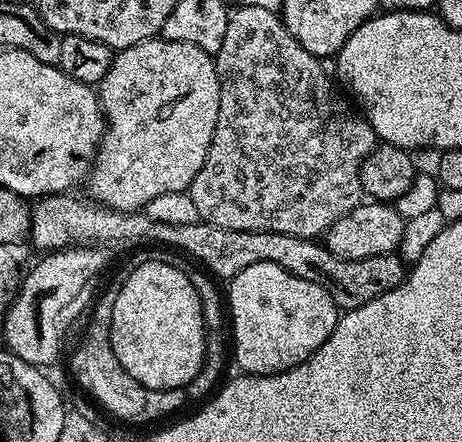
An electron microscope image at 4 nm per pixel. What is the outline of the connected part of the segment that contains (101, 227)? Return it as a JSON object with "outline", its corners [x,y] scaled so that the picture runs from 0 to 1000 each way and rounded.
{"outline":[[[158,439],[87,446],[67,471],[61,541],[71,543],[74,557],[91,561],[87,568],[97,575],[160,557],[238,557],[251,543],[333,543],[340,552],[359,552],[359,563],[381,566],[403,581],[420,579],[429,588],[424,595],[444,615],[470,629],[481,624],[481,636],[487,638],[535,611],[535,602],[587,593],[639,620],[639,629],[656,629],[662,638],[682,638],[682,647],[699,647],[699,656],[716,665],[738,701],[812,683],[812,674],[855,656],[855,647],[872,640],[881,622],[881,597],[866,588],[866,577],[848,570],[812,575],[803,584],[745,588],[716,575],[712,561],[684,541],[658,543],[654,534],[593,525],[519,525],[442,502],[413,511],[361,511],[353,502],[335,502],[305,475],[260,480],[232,471],[225,462],[190,459],[165,452]]]}

